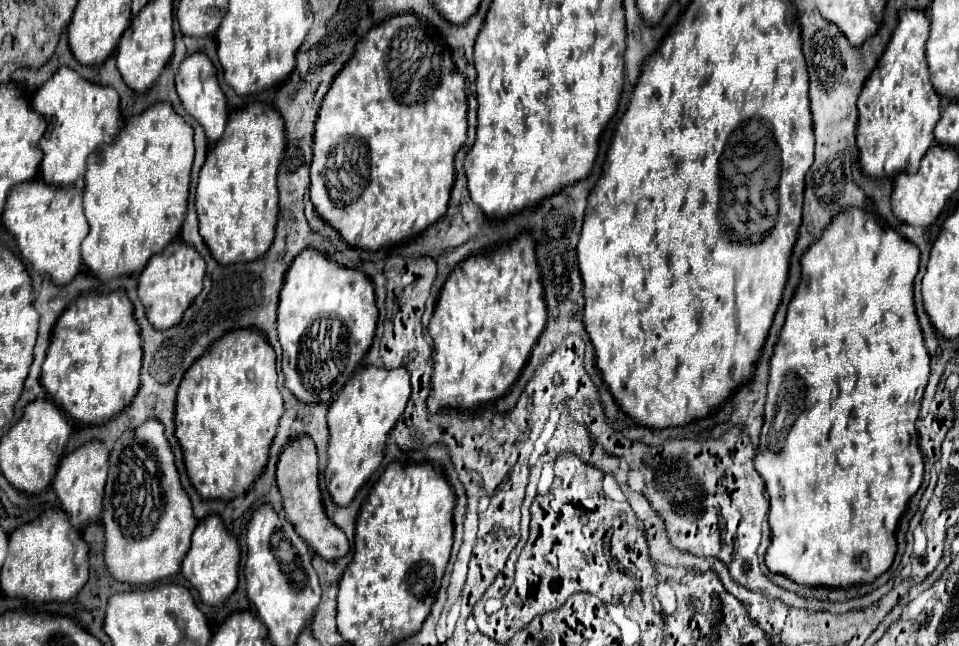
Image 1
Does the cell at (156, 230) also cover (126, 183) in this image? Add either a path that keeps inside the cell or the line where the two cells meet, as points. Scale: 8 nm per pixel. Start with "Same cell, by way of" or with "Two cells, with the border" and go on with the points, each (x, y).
Same cell, by way of (150, 221)

